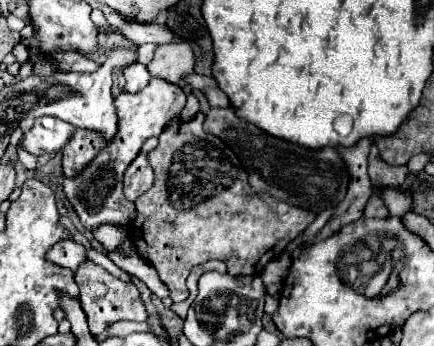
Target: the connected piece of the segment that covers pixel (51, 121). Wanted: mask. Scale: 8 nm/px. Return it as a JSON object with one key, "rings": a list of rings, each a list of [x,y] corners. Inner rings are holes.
{"rings":[[[43,116],[35,120],[33,128],[27,134],[23,134],[23,140],[19,142],[19,146],[33,156],[59,152],[71,138],[73,130],[75,126],[63,120],[57,120],[53,116]]]}

